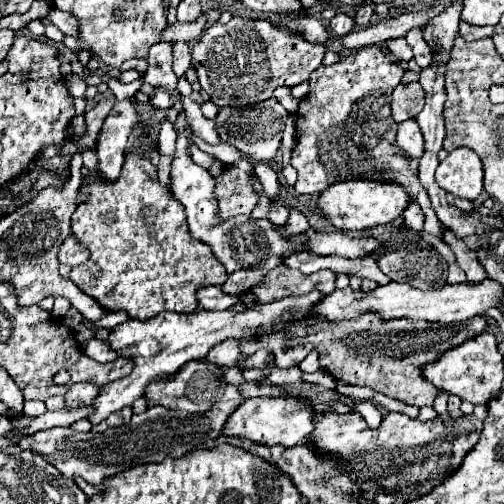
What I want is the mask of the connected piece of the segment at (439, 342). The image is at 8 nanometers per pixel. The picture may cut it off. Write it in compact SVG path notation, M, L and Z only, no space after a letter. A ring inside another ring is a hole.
M372 313L372 319L366 317L368 315L338 323L328 323L326 319L298 319L289 330L294 344L286 351L282 349L287 336L284 332L265 335L262 340L240 341L240 350L252 355L260 349L270 348L274 351L278 367L292 367L298 365L310 349L318 349L320 367L334 379L350 385L370 387L406 405L424 407L434 403L440 389L424 379L422 367L434 363L440 355L444 355L444 351L450 351L452 347L458 347L460 343L474 339L488 329L484 317L468 319L464 323L428 323L408 317L380 319L376 313Z

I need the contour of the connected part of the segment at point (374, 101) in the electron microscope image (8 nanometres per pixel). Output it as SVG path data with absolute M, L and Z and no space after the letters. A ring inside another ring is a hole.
M366 47L356 53L350 53L348 57L342 57L336 65L320 65L310 75L310 91L300 101L298 113L296 113L296 147L292 151L292 167L298 171L298 181L294 189L298 193L322 193L326 187L330 187L336 181L348 181L348 179L392 179L402 183L408 189L410 199L418 201L424 215L424 231L436 235L442 239L444 225L436 219L436 213L432 211L428 193L418 181L418 161L404 157L404 153L396 147L396 121L390 115L390 99L394 87L400 83L404 75L404 69L392 59L390 53L378 49L378 47Z

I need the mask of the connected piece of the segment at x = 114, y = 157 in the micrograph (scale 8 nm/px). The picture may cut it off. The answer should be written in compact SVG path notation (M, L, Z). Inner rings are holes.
M136 97L116 101L110 115L104 119L104 125L98 135L96 151L98 151L98 173L104 179L118 179L124 153L126 153L126 141L138 123L138 111L136 111Z

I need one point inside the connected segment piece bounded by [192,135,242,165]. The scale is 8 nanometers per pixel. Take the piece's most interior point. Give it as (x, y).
(227, 154)

